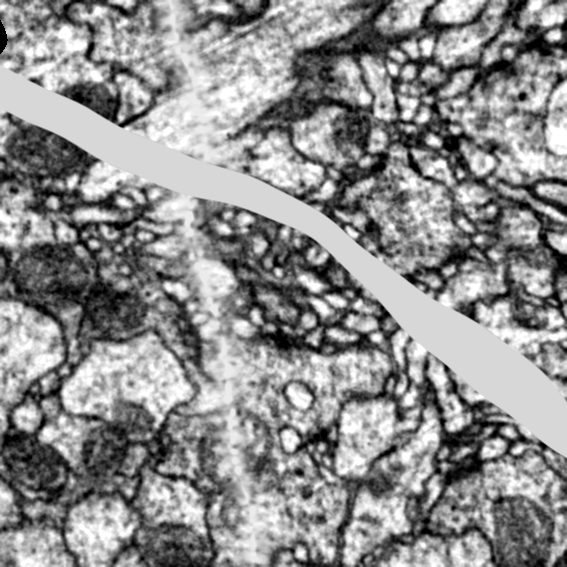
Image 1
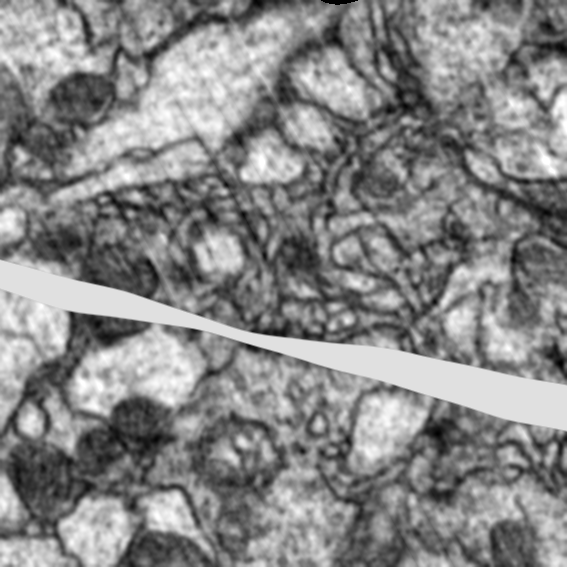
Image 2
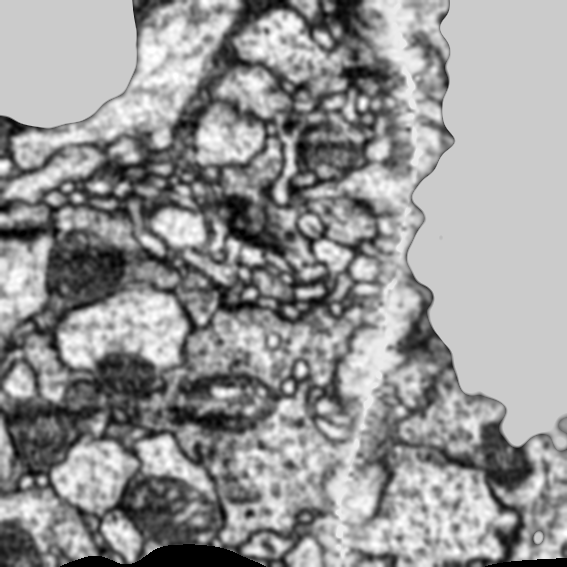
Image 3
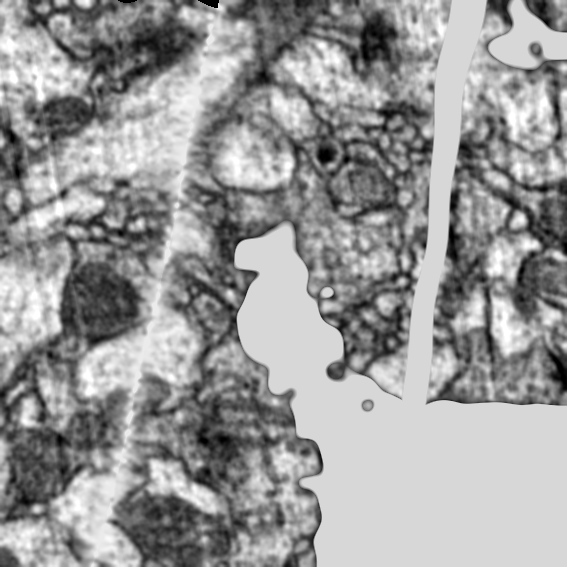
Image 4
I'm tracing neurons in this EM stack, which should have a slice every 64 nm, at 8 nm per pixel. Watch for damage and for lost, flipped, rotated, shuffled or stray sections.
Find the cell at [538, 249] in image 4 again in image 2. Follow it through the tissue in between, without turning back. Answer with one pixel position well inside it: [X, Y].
[496, 266]

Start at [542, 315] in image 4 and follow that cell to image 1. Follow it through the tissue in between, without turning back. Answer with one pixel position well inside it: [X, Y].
[514, 327]

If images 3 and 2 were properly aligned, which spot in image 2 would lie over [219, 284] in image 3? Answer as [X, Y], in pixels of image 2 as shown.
[248, 313]

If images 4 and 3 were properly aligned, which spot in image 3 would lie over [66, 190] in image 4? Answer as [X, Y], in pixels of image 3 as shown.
[46, 159]

